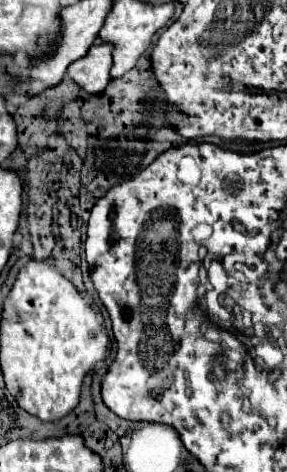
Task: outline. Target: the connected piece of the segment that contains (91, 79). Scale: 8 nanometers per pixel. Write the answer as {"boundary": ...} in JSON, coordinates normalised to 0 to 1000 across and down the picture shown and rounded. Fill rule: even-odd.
{"boundary":[[[328,91],[314,108],[258,129],[237,150],[251,167],[307,197],[355,197],[383,172],[390,91]]]}

